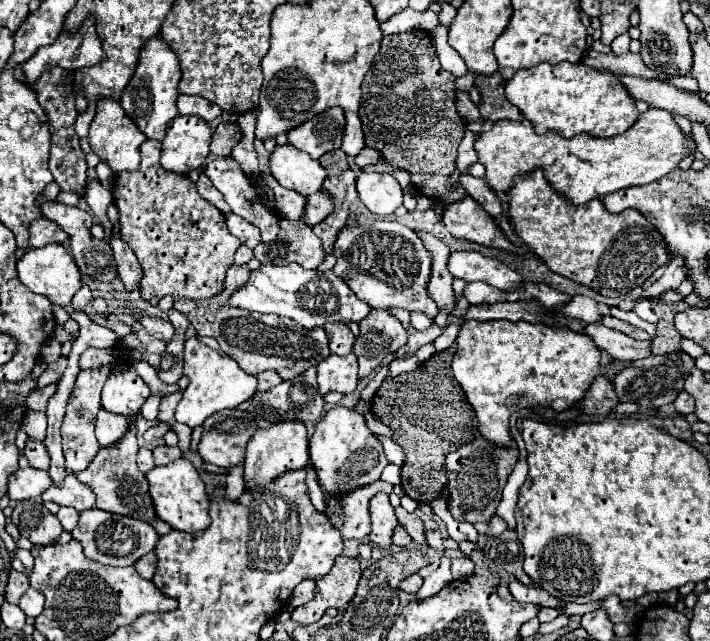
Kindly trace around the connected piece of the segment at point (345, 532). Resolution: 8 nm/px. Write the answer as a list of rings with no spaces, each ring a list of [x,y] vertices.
[[[378,480],[370,484],[370,488],[358,488],[348,496],[340,496],[340,500],[326,498],[326,516],[334,528],[340,530],[342,538],[362,538],[370,534],[370,516],[368,516],[368,500],[376,492],[392,492],[392,484]]]

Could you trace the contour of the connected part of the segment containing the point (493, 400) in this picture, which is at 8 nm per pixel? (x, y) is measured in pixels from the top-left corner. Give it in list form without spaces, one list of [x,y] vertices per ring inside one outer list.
[[[466,320],[462,322],[456,338],[452,372],[454,378],[462,384],[468,402],[476,410],[480,434],[490,442],[508,446],[510,444],[508,420],[514,414],[514,410],[544,404],[554,408],[556,412],[562,412],[584,398],[592,380],[600,374],[600,350],[590,336],[568,332],[566,328],[544,328],[544,324],[530,324],[524,320],[520,322]]]

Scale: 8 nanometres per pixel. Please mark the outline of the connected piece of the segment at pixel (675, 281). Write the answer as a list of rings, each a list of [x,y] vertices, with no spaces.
[[[672,258],[666,272],[662,274],[662,278],[658,278],[652,286],[642,290],[640,300],[658,300],[666,290],[676,290],[684,278],[686,278],[684,262],[678,258]]]

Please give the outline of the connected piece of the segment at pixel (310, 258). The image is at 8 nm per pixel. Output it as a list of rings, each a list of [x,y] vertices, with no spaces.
[[[280,218],[278,224],[278,238],[272,244],[258,244],[254,248],[254,258],[258,258],[260,264],[270,266],[286,266],[296,262],[302,268],[316,268],[320,258],[324,258],[324,250],[312,228],[288,218]]]

